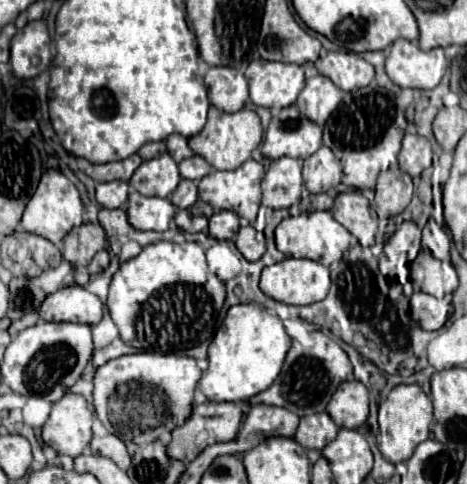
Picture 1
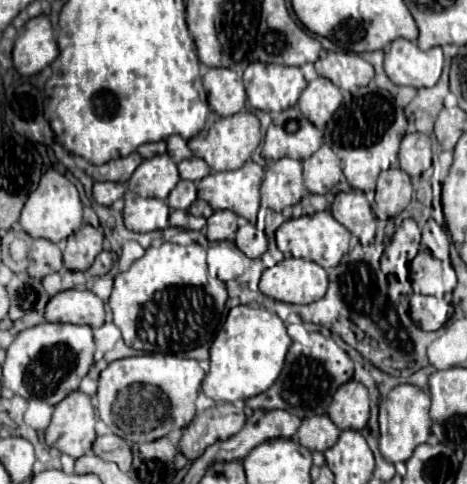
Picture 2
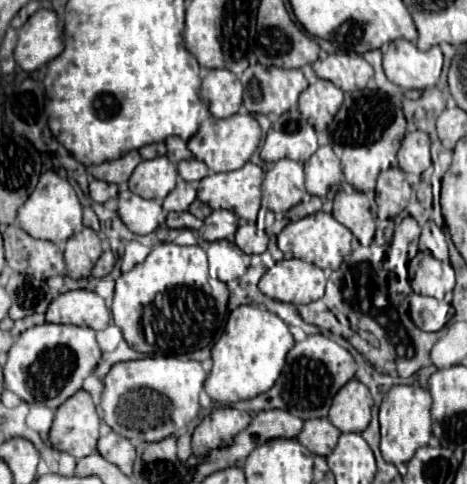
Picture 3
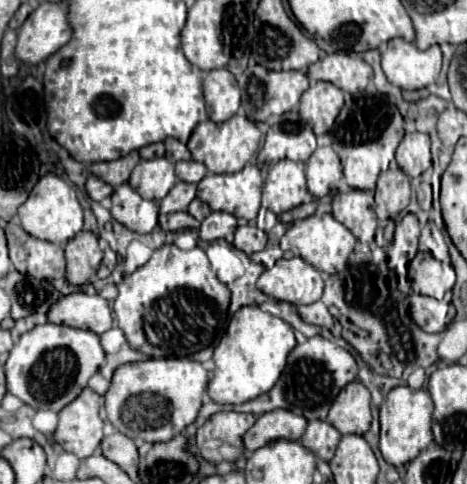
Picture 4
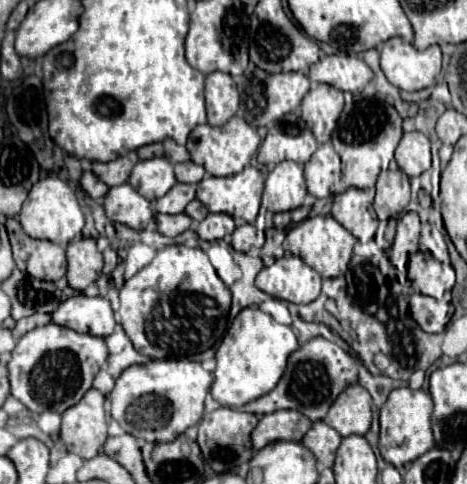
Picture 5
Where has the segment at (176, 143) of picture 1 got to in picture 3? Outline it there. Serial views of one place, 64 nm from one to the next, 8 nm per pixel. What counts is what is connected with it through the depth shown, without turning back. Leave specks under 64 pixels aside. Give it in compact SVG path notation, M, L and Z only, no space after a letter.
M170 136L166 140L166 148L168 148L168 160L172 160L174 164L178 164L180 160L186 160L186 158L192 158L192 152L188 150L186 142L180 140L178 136Z

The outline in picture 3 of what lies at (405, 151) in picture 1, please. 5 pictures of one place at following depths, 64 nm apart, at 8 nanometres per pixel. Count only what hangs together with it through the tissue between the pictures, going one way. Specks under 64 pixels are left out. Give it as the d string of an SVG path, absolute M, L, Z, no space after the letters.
M408 132L398 150L400 168L406 174L420 176L430 162L430 138L426 132Z

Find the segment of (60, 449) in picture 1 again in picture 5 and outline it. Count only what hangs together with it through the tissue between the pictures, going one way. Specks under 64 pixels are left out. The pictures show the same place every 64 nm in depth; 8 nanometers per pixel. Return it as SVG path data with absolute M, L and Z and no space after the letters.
M88 390L80 404L62 414L60 438L66 442L68 452L84 460L94 458L108 438L108 422L104 412L106 396L100 390Z

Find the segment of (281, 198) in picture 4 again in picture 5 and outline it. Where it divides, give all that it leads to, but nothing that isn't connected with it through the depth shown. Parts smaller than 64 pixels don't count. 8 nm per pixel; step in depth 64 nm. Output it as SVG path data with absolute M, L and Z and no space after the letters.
M280 162L268 174L262 206L268 212L288 212L300 208L306 194L304 166L298 162Z

